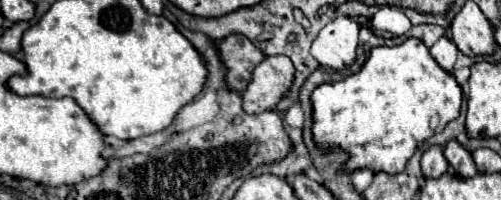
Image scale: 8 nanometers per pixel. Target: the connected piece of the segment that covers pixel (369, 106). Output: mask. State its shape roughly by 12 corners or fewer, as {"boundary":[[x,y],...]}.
{"boundary":[[422,41],[374,47],[312,93],[314,139],[346,169],[400,173],[460,115]]}

